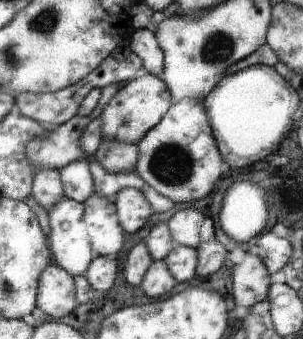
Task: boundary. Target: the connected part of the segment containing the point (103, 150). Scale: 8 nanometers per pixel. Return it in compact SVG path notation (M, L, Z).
M101 141L101 147L95 155L109 171L113 173L127 173L137 167L139 161L139 147L137 145L107 145Z

